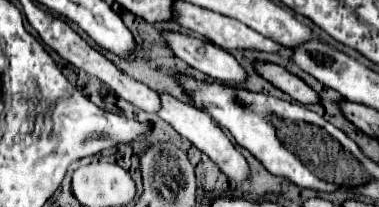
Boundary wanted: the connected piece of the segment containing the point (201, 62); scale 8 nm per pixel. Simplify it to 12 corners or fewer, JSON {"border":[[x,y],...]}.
{"border":[[164,33],[168,47],[210,79],[246,83],[228,51],[204,39]]}

